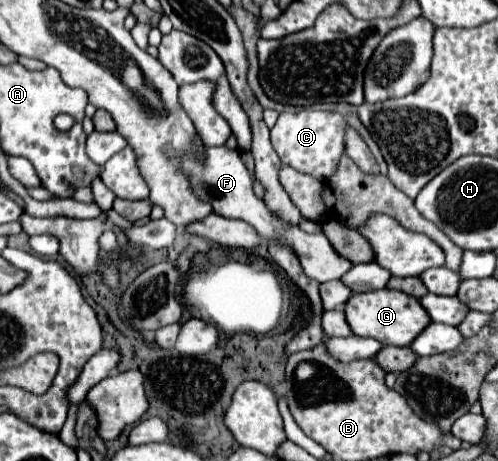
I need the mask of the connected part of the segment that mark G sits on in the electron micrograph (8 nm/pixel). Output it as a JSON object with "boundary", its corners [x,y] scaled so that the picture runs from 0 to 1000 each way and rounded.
{"boundary":[[[761,627],[761,631],[741,631],[741,636],[713,636],[697,662],[693,662],[693,683],[705,718],[721,731],[753,731],[769,748],[821,748],[861,701],[865,688],[841,657],[841,649],[821,644],[809,631],[793,627]]]}

